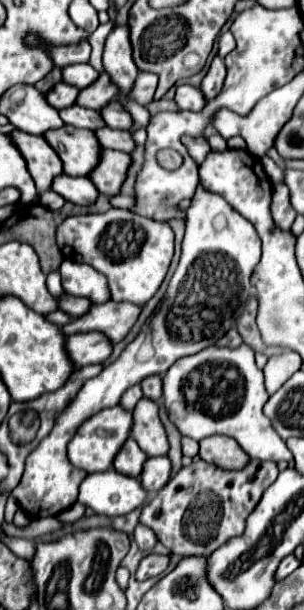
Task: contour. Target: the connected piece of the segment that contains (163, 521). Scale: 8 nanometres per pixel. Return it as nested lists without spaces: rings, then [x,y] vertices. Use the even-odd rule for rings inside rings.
[[[194,461],[182,467],[168,483],[162,493],[156,493],[142,509],[140,523],[148,525],[160,543],[172,553],[182,557],[188,555],[210,555],[232,537],[244,533],[248,515],[254,511],[262,493],[276,481],[278,467],[270,461],[248,461],[244,469],[226,471],[206,461]]]

